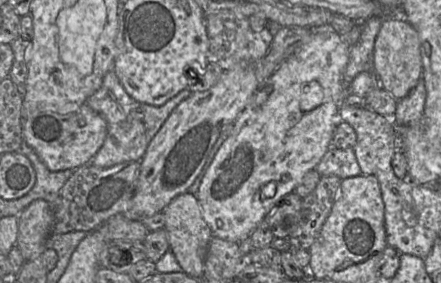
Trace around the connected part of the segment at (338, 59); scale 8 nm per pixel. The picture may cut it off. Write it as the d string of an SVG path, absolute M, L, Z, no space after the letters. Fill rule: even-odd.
M330 26L310 29L312 33L309 36L309 40L301 44L291 56L280 64L268 80L268 84L262 85L260 89L255 92L245 109L233 122L232 134L227 137L219 148L200 184L196 198L199 202L202 217L210 227L212 236L214 237L235 243L240 243L244 239L250 237L253 231L265 221L268 215L283 200L283 198L294 192L295 188L302 181L304 175L316 167L327 150L332 146L334 131L337 124L340 122L339 110L341 107L341 100L344 95L343 75L349 61L350 47L342 40L341 36L337 32L331 29ZM270 181L274 181L276 183L277 191L272 198L263 198L261 196L261 188L265 183Z

